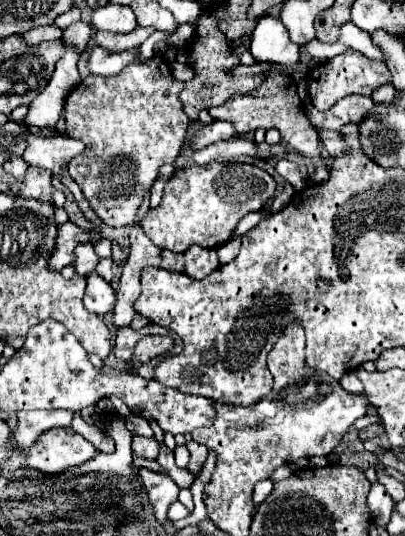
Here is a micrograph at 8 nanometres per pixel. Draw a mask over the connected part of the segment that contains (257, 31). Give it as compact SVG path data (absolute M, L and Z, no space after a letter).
M268 16L256 22L250 52L256 62L274 62L286 66L296 82L304 78L304 74L296 70L300 62L300 46L290 40L288 30L278 18Z

